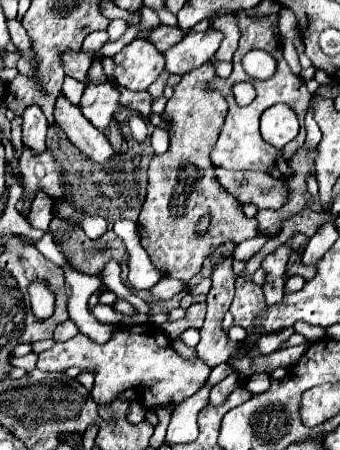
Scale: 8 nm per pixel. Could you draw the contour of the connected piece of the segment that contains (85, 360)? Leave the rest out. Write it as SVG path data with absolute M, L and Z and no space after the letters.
M150 322L118 328L108 344L96 344L84 334L78 334L38 354L40 370L66 372L70 366L98 368L98 372L94 374L96 384L92 390L92 398L96 402L112 402L120 392L128 388L140 388L140 402L148 410L154 410L164 404L180 404L182 400L196 394L210 376L210 368L204 366L200 358L182 360L180 354L172 348L170 338L166 338L166 334Z

